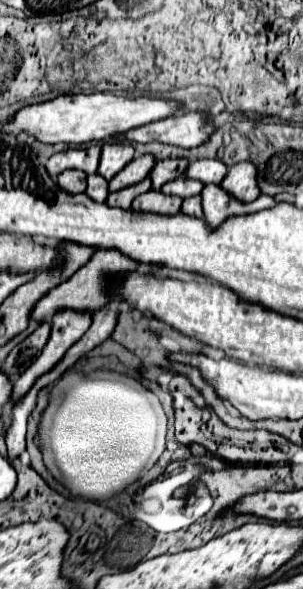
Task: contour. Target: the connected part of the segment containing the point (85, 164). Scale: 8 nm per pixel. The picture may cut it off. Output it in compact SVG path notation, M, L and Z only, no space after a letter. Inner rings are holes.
M93 144L85 150L83 148L63 150L59 154L53 154L47 160L47 172L51 176L57 176L65 168L75 168L75 170L83 170L85 174L95 174L97 166L99 166L99 154L101 154L101 148L97 144Z

